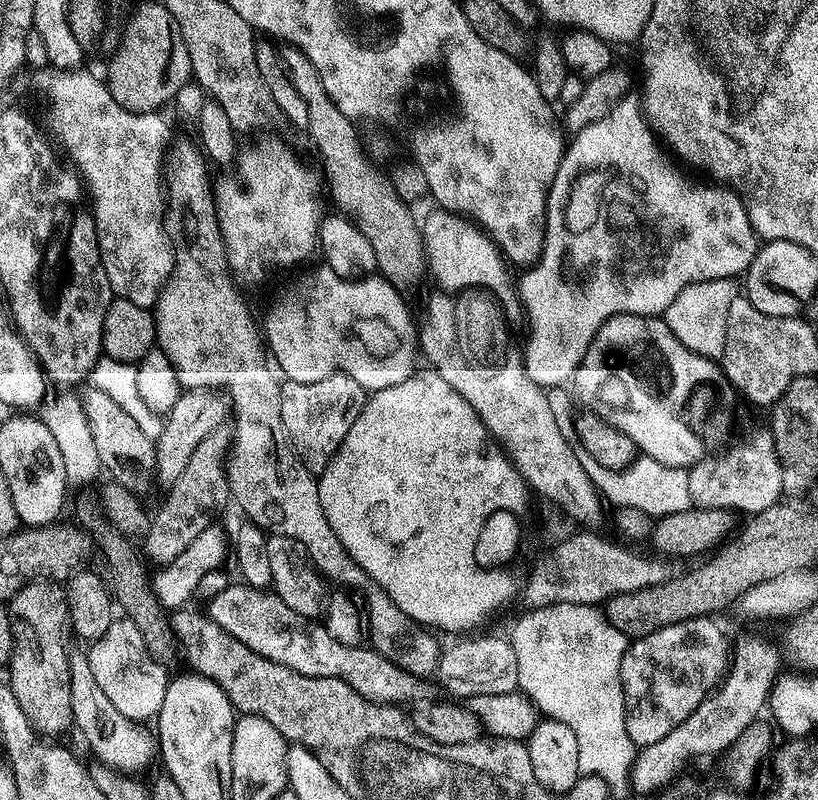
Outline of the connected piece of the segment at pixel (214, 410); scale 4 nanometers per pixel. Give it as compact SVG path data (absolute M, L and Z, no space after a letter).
M196 388L183 391L170 412L167 413L159 435L156 437L156 484L166 490L174 484L186 470L195 447L214 430L223 427L228 416L229 403L213 389Z

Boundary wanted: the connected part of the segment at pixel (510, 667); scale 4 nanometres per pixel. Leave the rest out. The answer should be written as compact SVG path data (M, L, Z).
M476 636L460 638L457 644L443 649L438 665L438 677L444 688L456 698L473 696L497 696L518 688L518 658L514 658L514 650L507 639L500 636Z

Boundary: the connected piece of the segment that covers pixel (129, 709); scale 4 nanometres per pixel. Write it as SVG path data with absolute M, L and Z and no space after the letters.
M127 618L113 619L110 630L91 641L89 648L92 649L87 649L86 655L90 674L94 674L94 682L98 682L102 694L114 702L114 710L137 722L151 721L160 711L162 698L166 698L170 673L149 654L138 626Z

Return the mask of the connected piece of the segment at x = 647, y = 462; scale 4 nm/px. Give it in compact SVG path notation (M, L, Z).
M641 455L625 472L606 470L602 466L585 463L586 474L596 485L601 497L617 509L633 508L650 514L653 518L682 514L686 509L693 507L690 498L690 478L683 468L666 466L654 458Z

